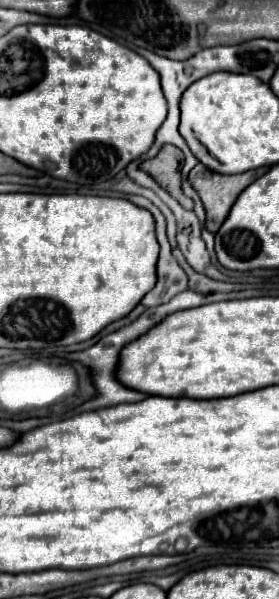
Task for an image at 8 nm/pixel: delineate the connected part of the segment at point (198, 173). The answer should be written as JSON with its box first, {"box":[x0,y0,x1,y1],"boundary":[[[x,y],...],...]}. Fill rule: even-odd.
{"box":[188,164,254,232],"boundary":[[[196,164],[190,170],[188,180],[204,204],[206,230],[218,232],[238,194],[254,180],[254,172],[250,170],[236,176],[222,176],[208,170],[204,164]]]}

